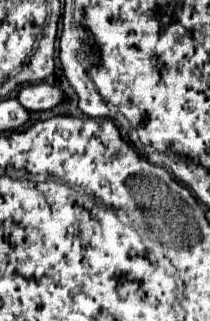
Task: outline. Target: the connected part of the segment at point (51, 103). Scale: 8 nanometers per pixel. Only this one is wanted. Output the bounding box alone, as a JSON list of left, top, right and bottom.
[18,83,64,111]

